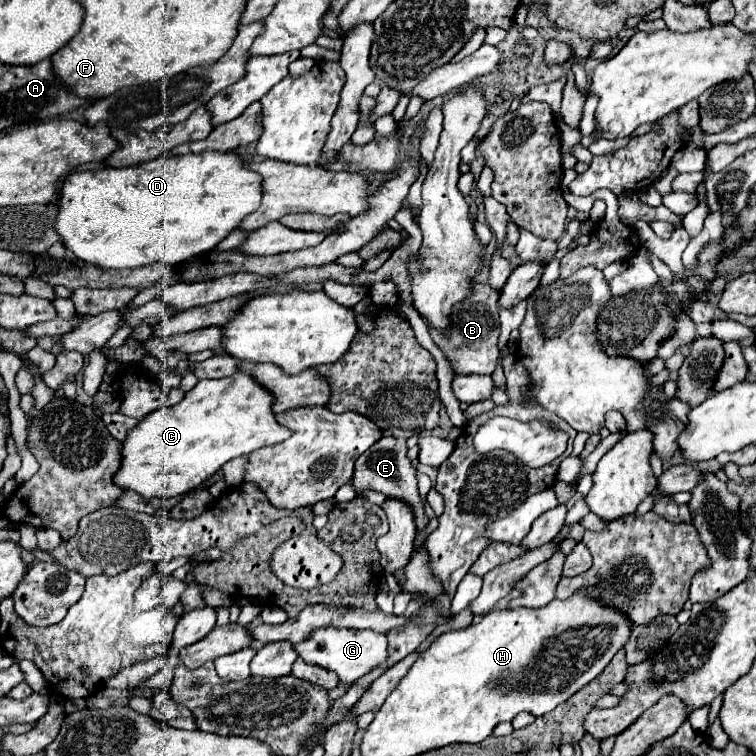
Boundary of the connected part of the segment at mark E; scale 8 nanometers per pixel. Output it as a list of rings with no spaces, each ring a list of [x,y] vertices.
[[[380,438],[370,446],[354,466],[354,480],[352,486],[356,492],[362,492],[362,488],[374,488],[382,490],[384,496],[398,496],[398,500],[406,500],[408,504],[414,504],[414,514],[418,516],[418,530],[424,530],[428,524],[428,518],[424,514],[424,508],[420,504],[418,486],[416,486],[416,468],[406,458],[406,438]]]

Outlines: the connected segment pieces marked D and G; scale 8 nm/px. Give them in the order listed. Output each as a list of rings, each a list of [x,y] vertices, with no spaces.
[[[200,152],[172,158],[156,158],[128,168],[100,168],[76,172],[66,178],[54,230],[66,250],[78,260],[106,270],[142,268],[156,262],[176,266],[192,256],[210,252],[224,240],[238,220],[254,212],[262,198],[262,184],[256,172],[248,172],[236,152]]]
[[[324,626],[314,630],[306,640],[294,646],[298,656],[312,666],[320,666],[328,672],[334,672],[342,684],[352,684],[362,676],[362,672],[370,672],[386,660],[386,636],[374,630],[356,630],[356,628],[332,628]]]

